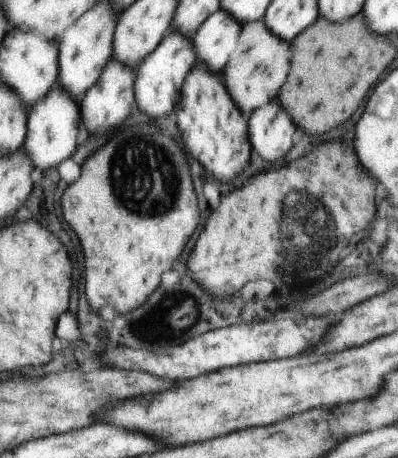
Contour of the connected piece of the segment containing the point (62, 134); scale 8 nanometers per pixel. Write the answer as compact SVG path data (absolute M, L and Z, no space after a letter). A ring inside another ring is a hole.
M58 83L41 102L34 105L28 118L28 134L24 148L36 168L46 172L50 168L56 168L60 162L68 160L76 152L76 146L84 136L82 108L80 102L74 100L62 84Z

